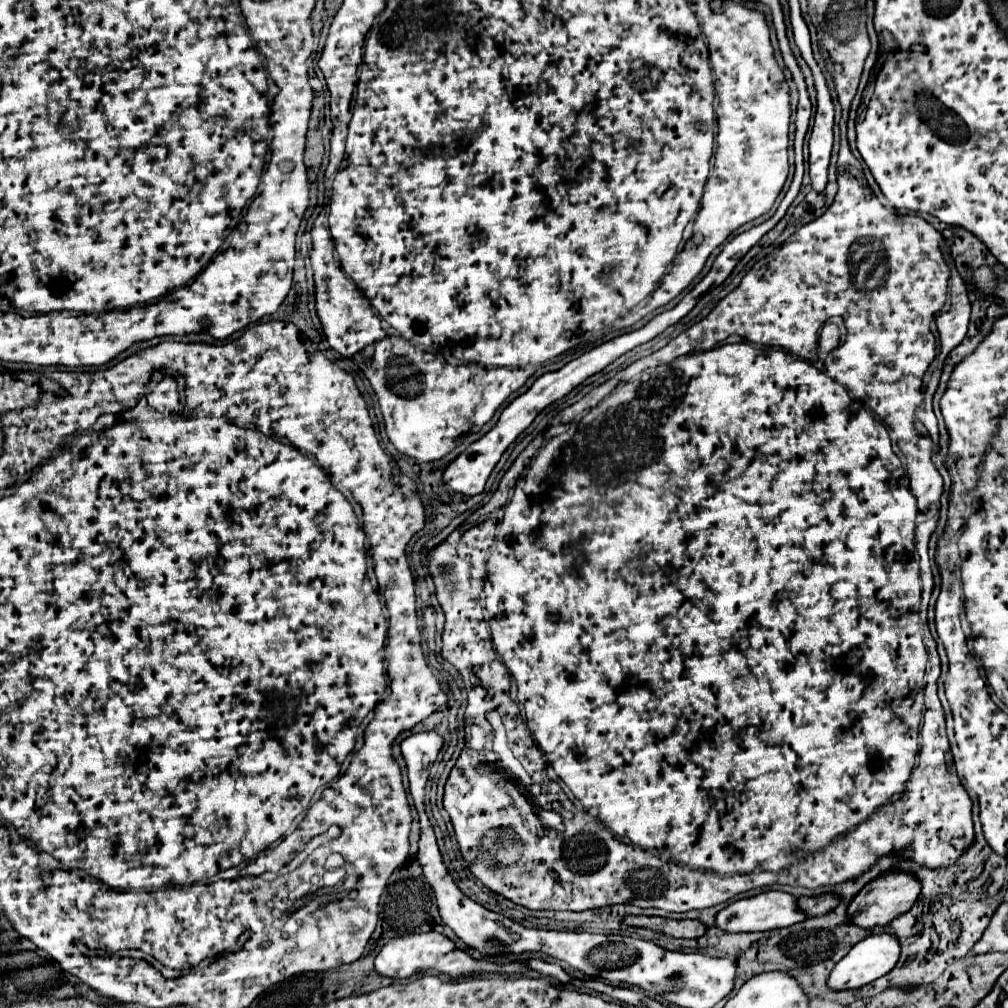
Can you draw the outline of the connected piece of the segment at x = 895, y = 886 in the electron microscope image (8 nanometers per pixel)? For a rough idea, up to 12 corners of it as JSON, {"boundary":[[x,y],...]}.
{"boundary":[[888,872],[848,904],[860,928],[890,924],[908,912],[920,882]]}

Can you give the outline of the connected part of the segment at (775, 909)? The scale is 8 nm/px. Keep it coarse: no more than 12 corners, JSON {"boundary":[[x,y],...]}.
{"boundary":[[768,890],[716,914],[724,932],[764,932],[806,916],[796,898]]}

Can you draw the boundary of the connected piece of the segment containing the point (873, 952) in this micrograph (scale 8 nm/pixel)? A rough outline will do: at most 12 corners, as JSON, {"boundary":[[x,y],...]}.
{"boundary":[[896,936],[858,942],[830,972],[830,990],[856,990],[894,968]]}

